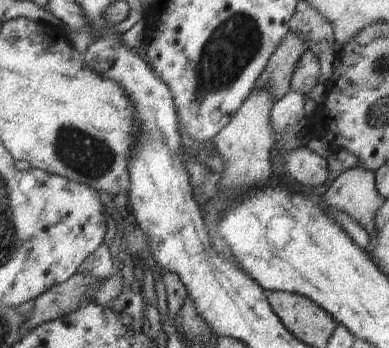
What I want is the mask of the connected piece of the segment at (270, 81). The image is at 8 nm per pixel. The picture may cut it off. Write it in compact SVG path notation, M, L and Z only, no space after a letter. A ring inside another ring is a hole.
M288 32L286 39L271 57L268 67L255 85L256 88L267 88L275 95L277 102L289 89L291 77L299 57L307 51L303 38L299 34Z

